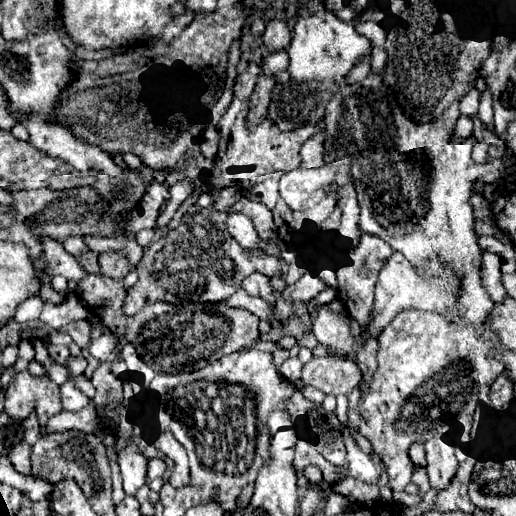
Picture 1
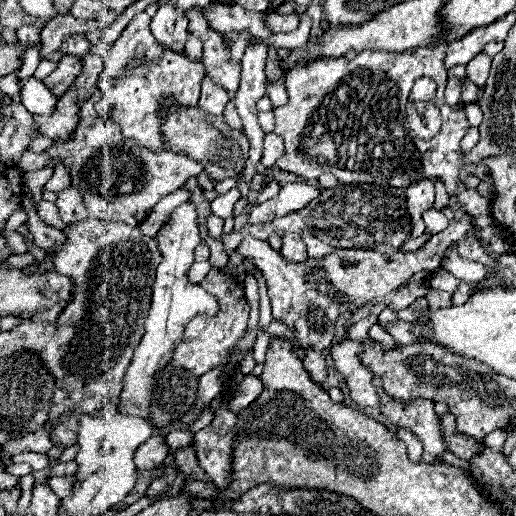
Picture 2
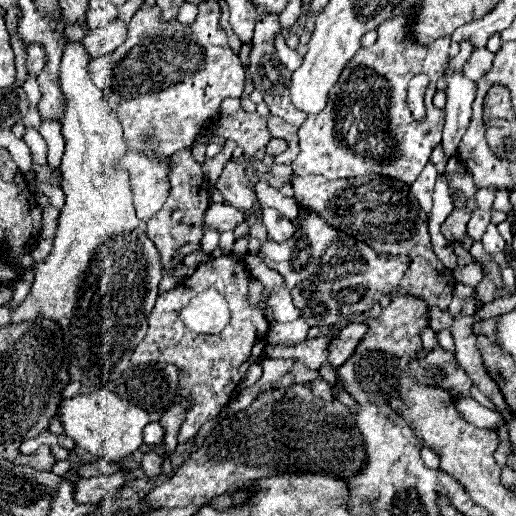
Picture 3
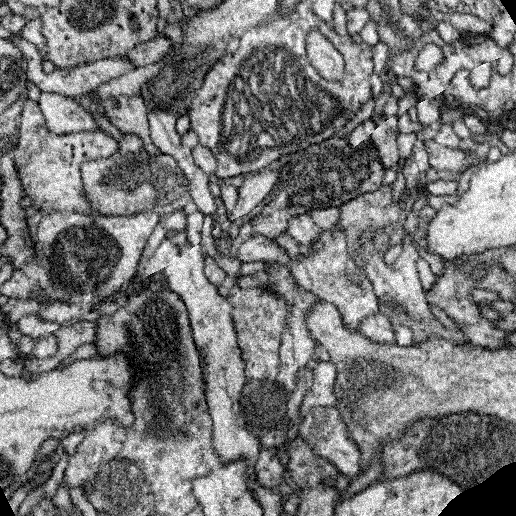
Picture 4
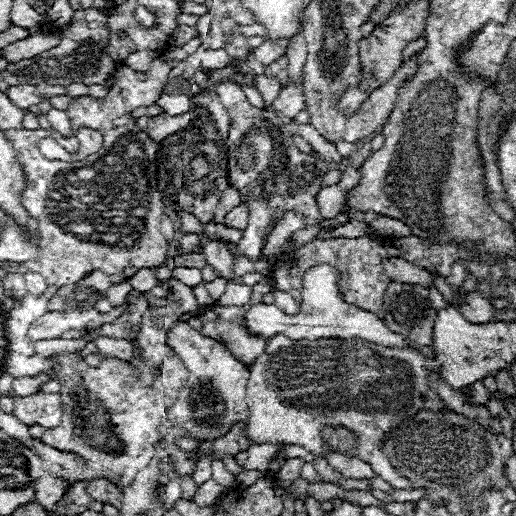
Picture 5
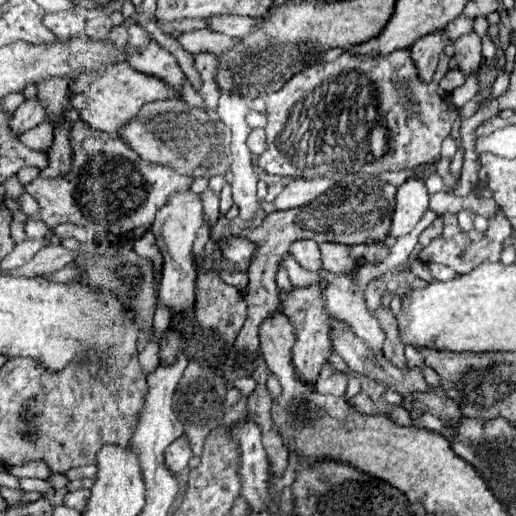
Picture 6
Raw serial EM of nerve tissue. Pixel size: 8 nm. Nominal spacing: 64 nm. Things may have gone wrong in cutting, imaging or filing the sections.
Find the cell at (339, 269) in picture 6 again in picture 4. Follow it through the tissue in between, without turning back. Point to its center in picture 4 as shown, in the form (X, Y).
(325, 217)

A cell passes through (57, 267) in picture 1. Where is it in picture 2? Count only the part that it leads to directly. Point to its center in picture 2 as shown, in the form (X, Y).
(438, 300)

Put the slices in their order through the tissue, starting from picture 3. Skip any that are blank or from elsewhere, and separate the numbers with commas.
3, 1, 5, 2, 4, 6

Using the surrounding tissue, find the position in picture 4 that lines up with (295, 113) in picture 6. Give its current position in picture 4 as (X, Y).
(225, 116)

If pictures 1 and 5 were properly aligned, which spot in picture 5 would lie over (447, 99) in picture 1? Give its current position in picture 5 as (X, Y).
(391, 467)

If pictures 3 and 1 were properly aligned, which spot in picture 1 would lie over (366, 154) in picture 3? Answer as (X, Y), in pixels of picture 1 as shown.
(206, 390)

